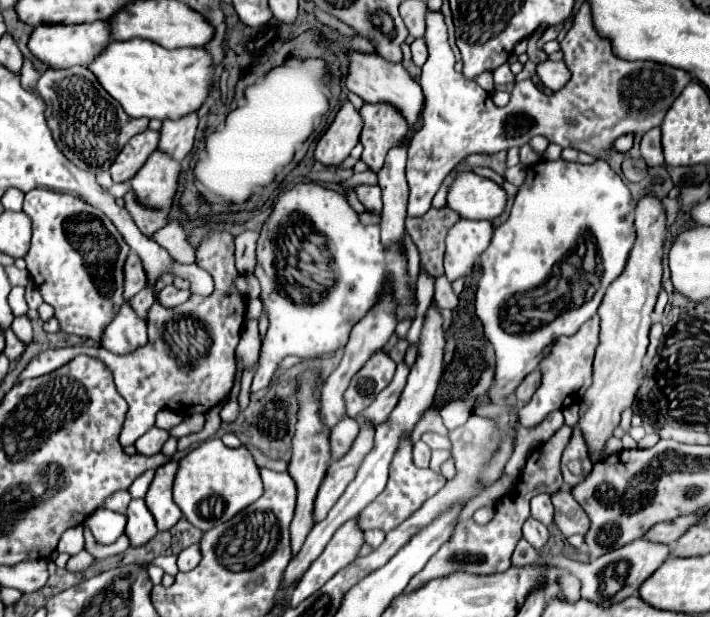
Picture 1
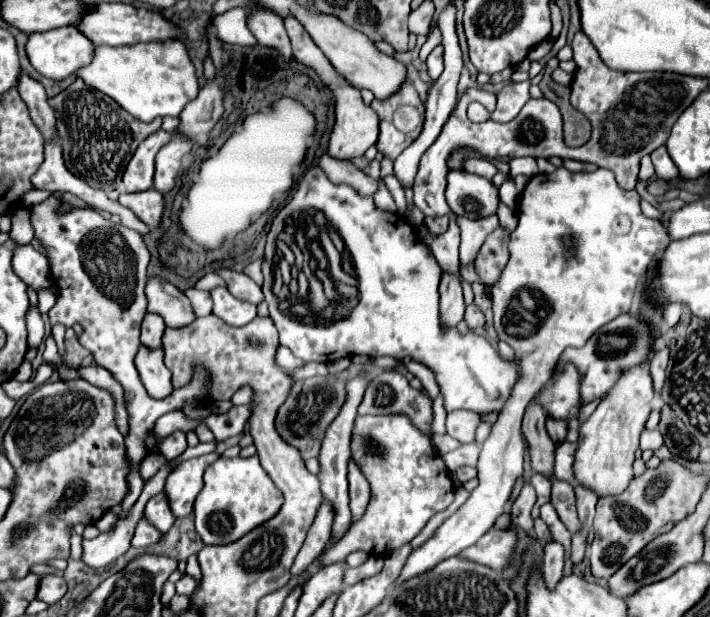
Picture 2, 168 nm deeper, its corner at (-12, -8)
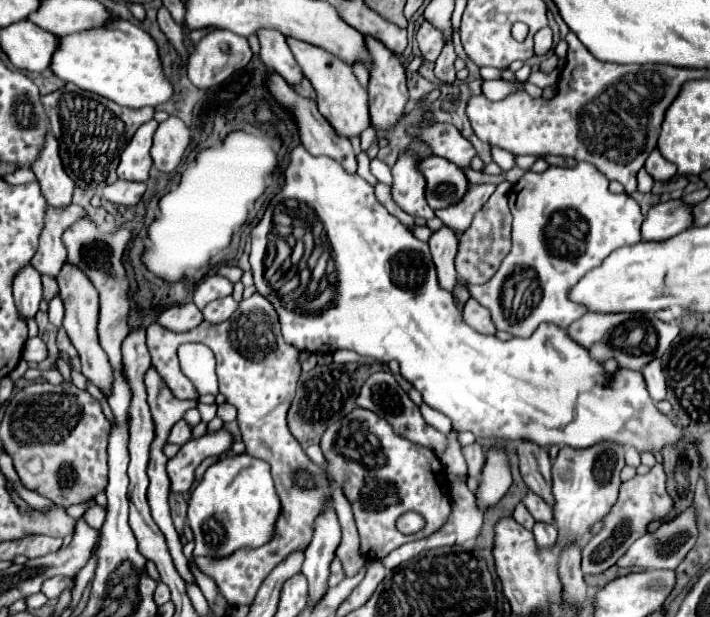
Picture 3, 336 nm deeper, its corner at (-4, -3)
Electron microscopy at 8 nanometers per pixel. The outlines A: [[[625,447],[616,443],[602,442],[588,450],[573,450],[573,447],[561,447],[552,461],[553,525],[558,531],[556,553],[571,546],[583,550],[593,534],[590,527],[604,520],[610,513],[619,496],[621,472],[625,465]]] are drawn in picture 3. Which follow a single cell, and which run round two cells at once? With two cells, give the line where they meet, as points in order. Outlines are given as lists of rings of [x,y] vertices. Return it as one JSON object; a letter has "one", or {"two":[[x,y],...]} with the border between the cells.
{"A":"one"}

